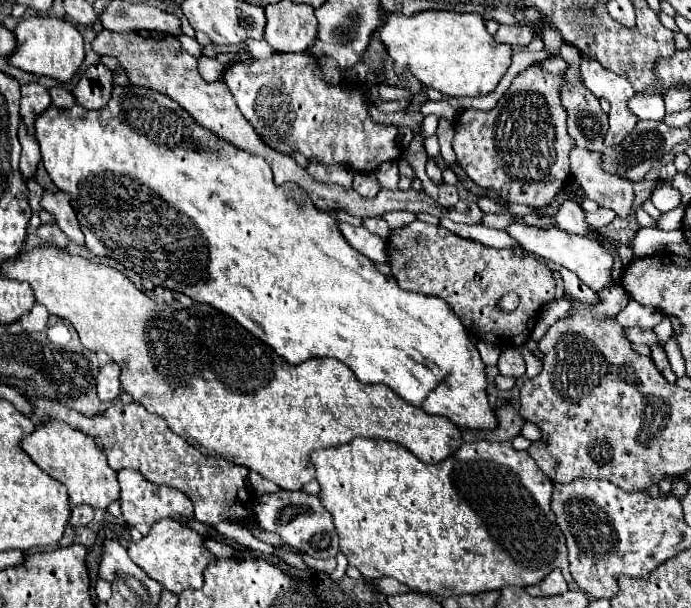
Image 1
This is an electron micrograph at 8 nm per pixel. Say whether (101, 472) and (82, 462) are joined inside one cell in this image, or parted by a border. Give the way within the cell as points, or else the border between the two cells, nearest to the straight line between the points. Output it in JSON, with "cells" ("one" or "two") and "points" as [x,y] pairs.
{"cells":"one","points":[[93,464]]}

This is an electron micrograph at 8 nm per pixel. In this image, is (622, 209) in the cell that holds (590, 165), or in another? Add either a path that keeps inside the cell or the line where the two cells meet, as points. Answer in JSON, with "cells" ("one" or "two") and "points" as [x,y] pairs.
{"cells":"one","points":[[607,187]]}

